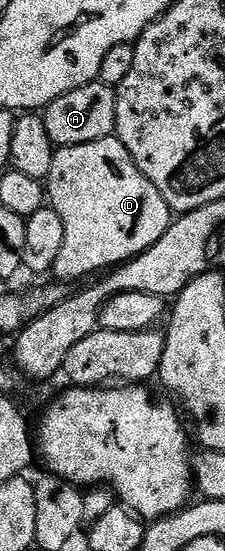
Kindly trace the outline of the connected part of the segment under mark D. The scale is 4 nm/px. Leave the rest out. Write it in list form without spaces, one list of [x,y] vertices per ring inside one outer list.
[[[115,135],[95,143],[58,148],[47,182],[47,201],[63,219],[63,247],[52,272],[61,283],[74,283],[80,277],[130,261],[150,249],[171,224],[171,210],[163,195],[139,171],[135,159]]]

